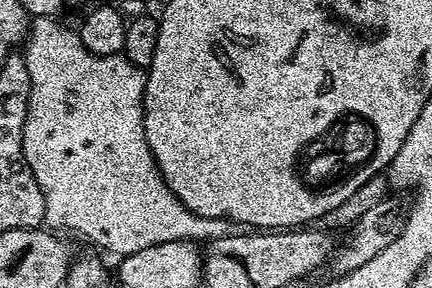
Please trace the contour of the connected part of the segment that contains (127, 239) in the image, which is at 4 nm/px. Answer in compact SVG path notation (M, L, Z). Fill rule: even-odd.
M37 17L30 22L29 36L26 38L27 53L25 60L29 71L29 107L27 108L27 118L23 128L23 150L25 159L33 171L33 179L37 179L37 187L41 187L41 195L45 199L44 222L52 230L68 229L71 233L76 233L79 237L88 237L95 245L100 245L103 249L108 249L111 253L119 253L120 258L133 255L137 251L145 251L145 247L157 247L157 243L173 243L174 241L190 241L192 243L210 243L217 239L225 239L233 235L249 235L253 232L250 225L230 221L224 217L202 217L193 211L189 211L173 195L171 188L165 183L165 179L159 174L157 163L149 151L149 143L145 139L145 127L143 126L143 92L147 82L147 74L142 68L136 66L129 58L120 54L99 55L86 49L82 43L78 32L74 28L66 29L63 25L58 25L58 20L49 17Z

